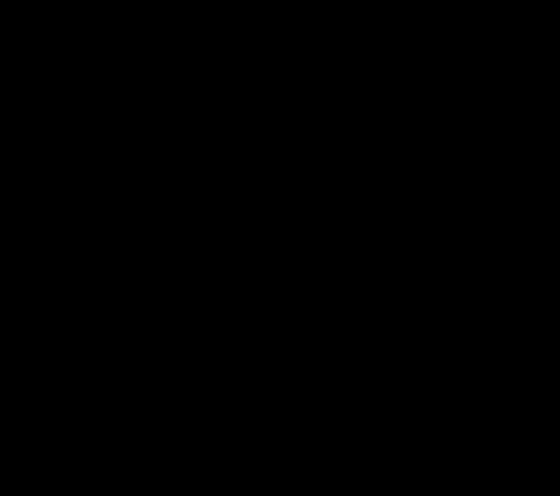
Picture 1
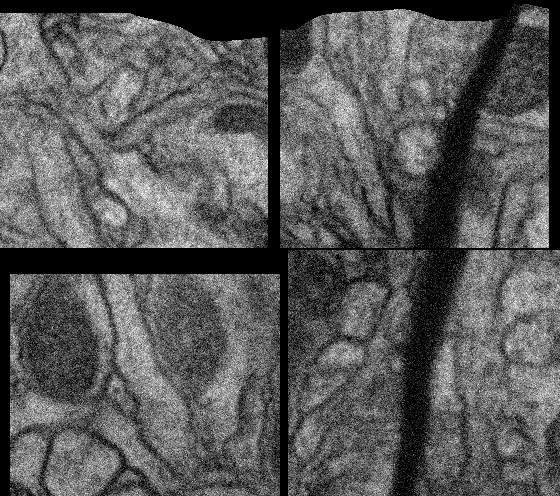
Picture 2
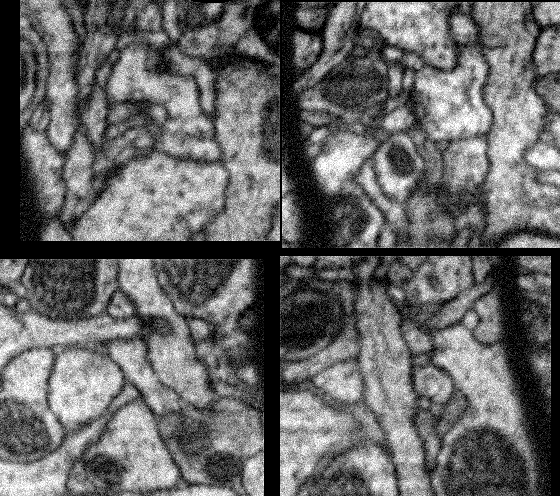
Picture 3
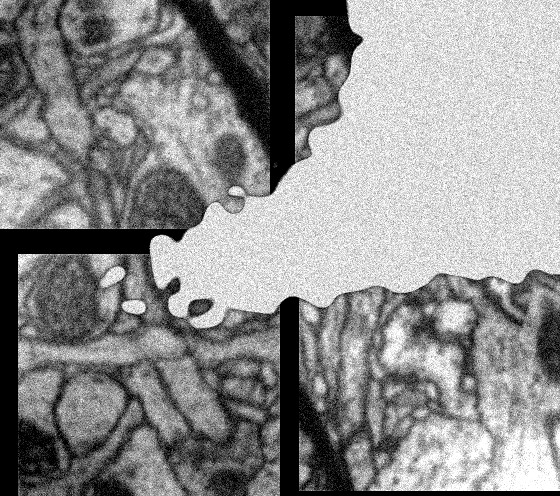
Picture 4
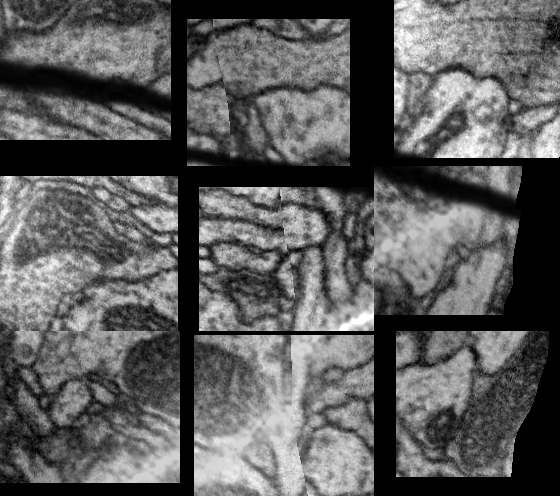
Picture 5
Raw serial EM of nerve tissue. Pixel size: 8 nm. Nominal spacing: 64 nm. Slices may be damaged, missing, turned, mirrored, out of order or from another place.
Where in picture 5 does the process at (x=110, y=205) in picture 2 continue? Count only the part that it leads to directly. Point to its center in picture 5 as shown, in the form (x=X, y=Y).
(x=74, y=399)

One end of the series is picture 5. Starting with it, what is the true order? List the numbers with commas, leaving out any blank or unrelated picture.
5, 4, 3, 2

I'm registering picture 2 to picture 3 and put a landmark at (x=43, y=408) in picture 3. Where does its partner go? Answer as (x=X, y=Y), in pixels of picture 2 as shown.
(x=40, y=490)

